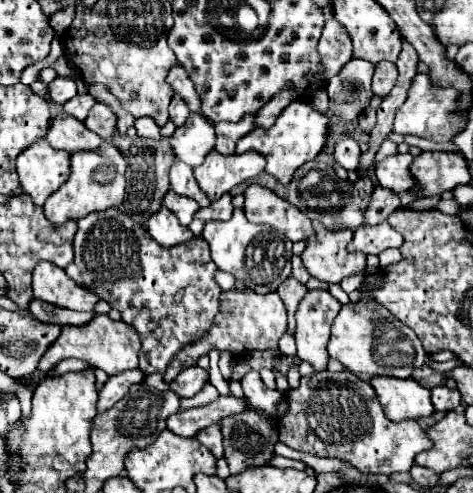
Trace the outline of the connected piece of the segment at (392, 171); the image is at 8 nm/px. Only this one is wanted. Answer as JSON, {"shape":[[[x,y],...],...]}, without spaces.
{"shape":[[[407,152],[407,154],[393,154],[393,156],[377,162],[377,166],[375,166],[379,184],[383,188],[393,190],[401,198],[401,204],[419,200],[419,198],[411,198],[411,194],[407,194],[407,190],[411,190],[411,186],[415,186],[415,178],[411,178],[411,172],[409,172],[411,162],[413,162],[413,156]]]}

